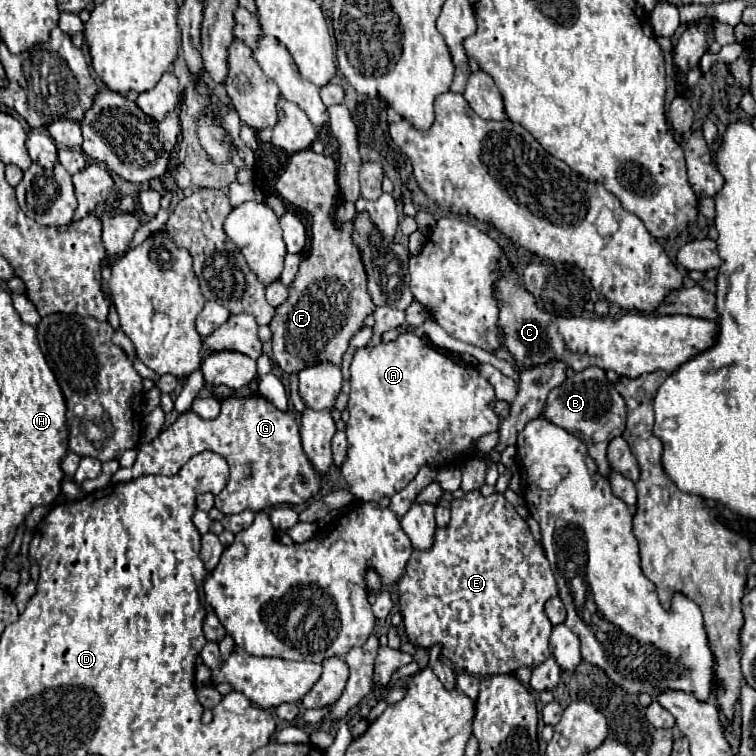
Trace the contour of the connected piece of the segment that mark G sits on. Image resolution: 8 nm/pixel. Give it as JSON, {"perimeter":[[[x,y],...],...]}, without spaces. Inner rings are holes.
{"perimeter":[[[252,393],[250,397],[222,399],[220,415],[210,421],[202,419],[194,411],[184,411],[154,441],[140,445],[132,469],[120,467],[112,481],[130,481],[152,471],[160,475],[174,475],[186,463],[186,459],[202,451],[222,455],[230,467],[230,479],[216,495],[216,507],[224,515],[236,515],[244,509],[258,513],[276,505],[302,505],[320,491],[320,475],[312,469],[302,451],[296,417],[290,411],[278,411],[258,393]]]}

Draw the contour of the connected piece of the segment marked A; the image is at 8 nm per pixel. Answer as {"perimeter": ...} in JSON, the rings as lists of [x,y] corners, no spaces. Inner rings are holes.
{"perimeter":[[[412,331],[402,333],[396,341],[390,343],[356,349],[350,373],[350,419],[346,423],[348,459],[342,465],[342,477],[346,479],[348,491],[360,501],[396,495],[416,477],[418,469],[424,465],[442,469],[452,465],[454,459],[458,461],[458,455],[462,455],[462,461],[466,461],[474,451],[476,441],[500,427],[500,419],[490,407],[496,403],[494,387],[478,373],[478,369],[474,365],[460,365]]]}

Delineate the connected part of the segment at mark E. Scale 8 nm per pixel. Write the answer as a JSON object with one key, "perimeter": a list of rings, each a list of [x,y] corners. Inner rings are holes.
{"perimeter":[[[472,491],[462,499],[454,499],[448,527],[436,529],[430,551],[412,553],[406,571],[398,581],[398,591],[404,629],[410,643],[416,647],[440,643],[442,655],[446,655],[460,671],[490,677],[514,673],[522,665],[538,667],[552,657],[548,647],[552,623],[544,613],[544,603],[558,595],[556,579],[544,551],[532,537],[528,523],[500,493],[482,497],[480,491]]]}

